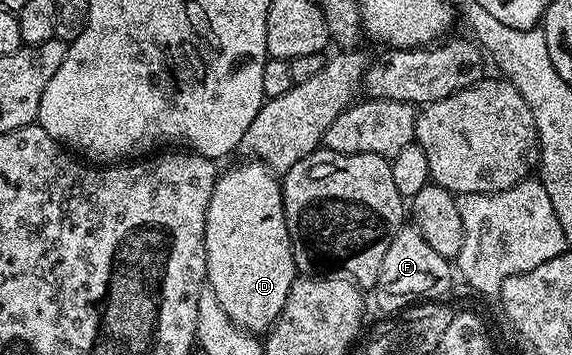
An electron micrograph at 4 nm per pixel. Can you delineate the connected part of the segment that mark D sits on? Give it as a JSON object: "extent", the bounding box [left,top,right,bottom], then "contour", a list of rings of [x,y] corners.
{"extent":[205,162,299,334],"contour":[[[253,162],[250,164],[253,164],[250,168],[229,168],[226,172],[224,169],[213,184],[213,193],[205,211],[205,275],[208,291],[213,292],[215,298],[219,298],[219,306],[223,306],[223,310],[227,310],[227,318],[231,318],[231,322],[235,322],[247,332],[264,334],[272,328],[274,322],[279,318],[279,314],[283,310],[283,302],[287,302],[287,294],[299,273],[297,263],[293,257],[291,238],[287,230],[287,218],[283,210],[283,198],[281,197],[281,186],[278,177],[260,163]]]}

